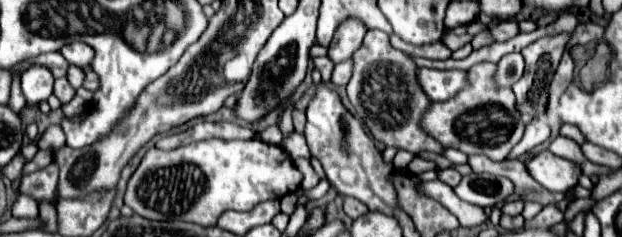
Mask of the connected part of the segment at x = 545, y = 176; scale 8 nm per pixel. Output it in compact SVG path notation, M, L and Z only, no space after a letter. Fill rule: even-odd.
M542 150L532 162L528 162L528 170L542 186L562 194L572 190L582 176L580 164L560 158L548 150Z

